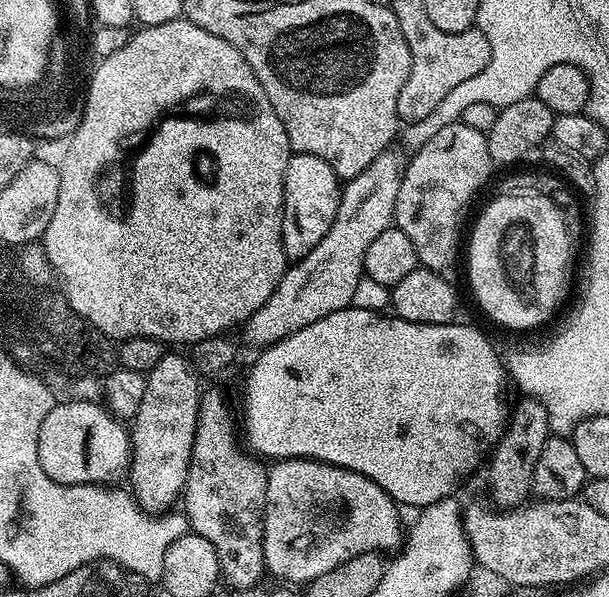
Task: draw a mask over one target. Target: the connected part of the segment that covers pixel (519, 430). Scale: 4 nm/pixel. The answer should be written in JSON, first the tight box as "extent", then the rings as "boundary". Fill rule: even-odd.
{"extent":[488,396,550,510],"boundary":[[[531,396],[522,399],[524,400],[517,404],[513,412],[511,409],[506,420],[504,434],[490,453],[492,465],[488,468],[488,492],[496,503],[493,505],[500,510],[515,508],[529,499],[533,491],[534,462],[538,462],[538,454],[542,454],[542,446],[550,435],[548,412],[539,400]]]}

